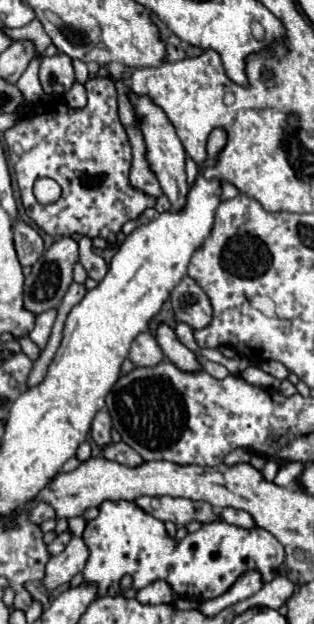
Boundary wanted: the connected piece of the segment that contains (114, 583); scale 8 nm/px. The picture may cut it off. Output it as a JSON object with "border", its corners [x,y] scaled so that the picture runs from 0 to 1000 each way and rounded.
{"border":[[[341,801],[322,808],[315,827],[283,833],[264,865],[290,885],[264,923],[271,933],[303,933],[315,939],[315,955],[385,952],[379,929],[411,920],[424,926],[424,942],[436,946],[519,926],[576,958],[589,954],[621,962],[672,962],[717,952],[787,913],[825,913],[844,933],[857,933],[882,923],[882,913],[908,897],[908,881],[869,856],[838,846],[780,849],[710,833],[646,840],[627,853],[596,856],[570,872],[557,872],[532,859],[513,833],[404,801],[379,801],[373,808]]]}

